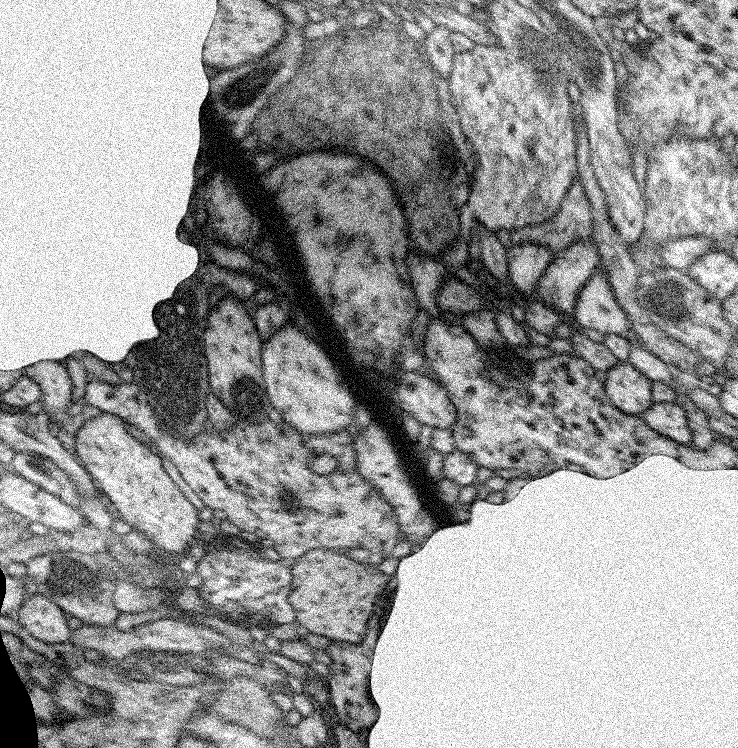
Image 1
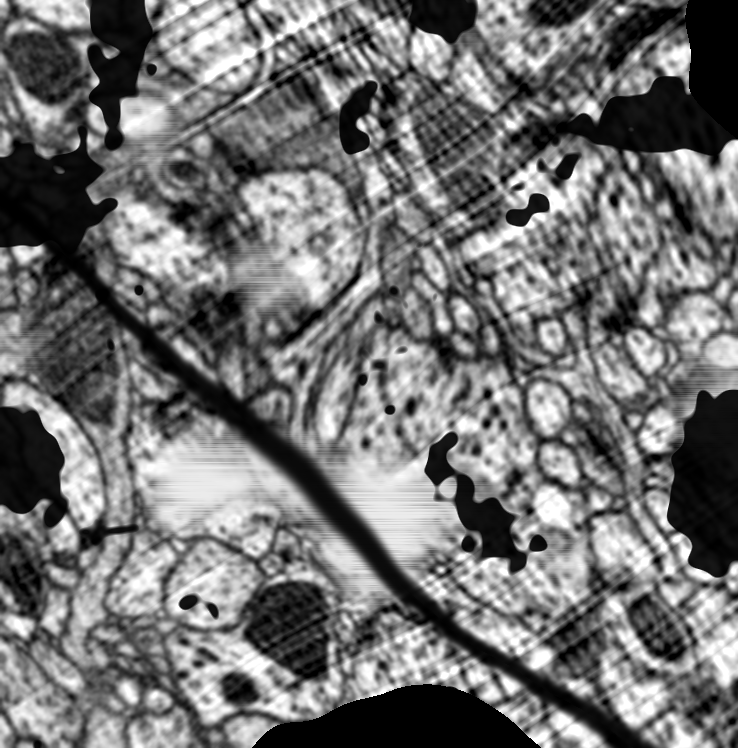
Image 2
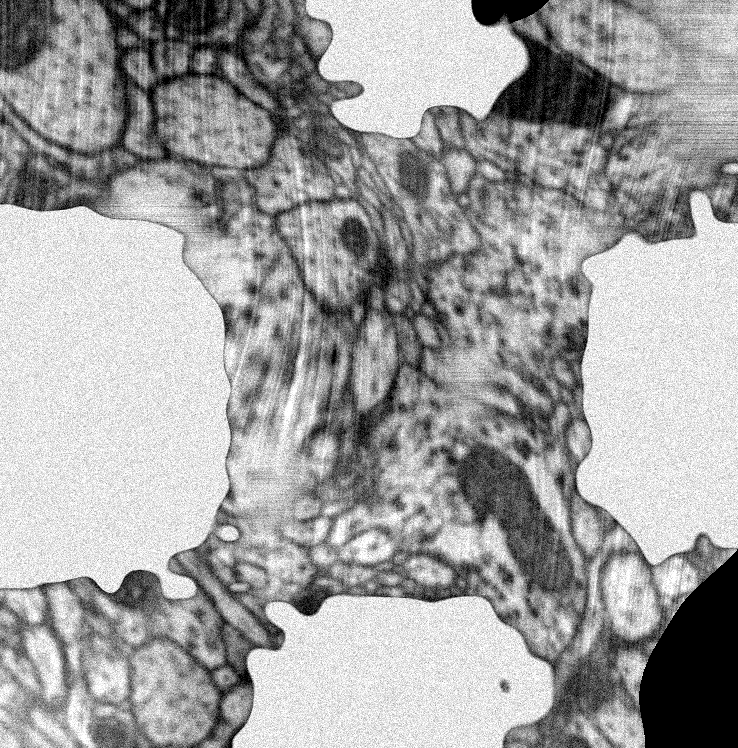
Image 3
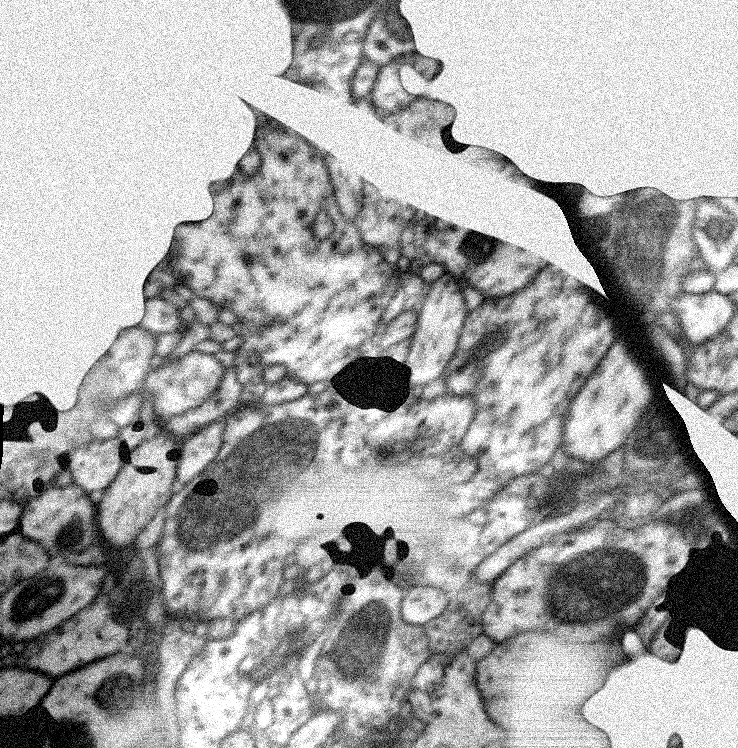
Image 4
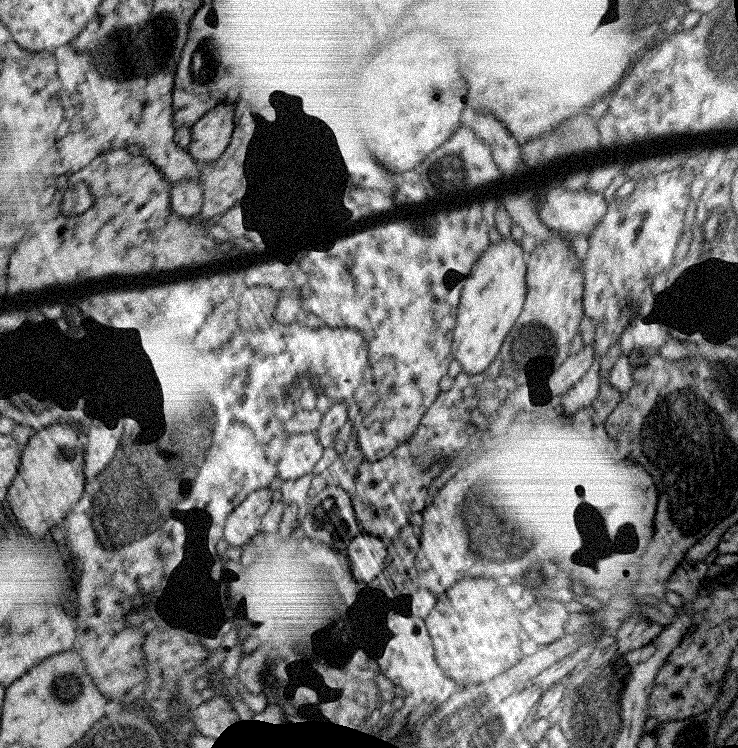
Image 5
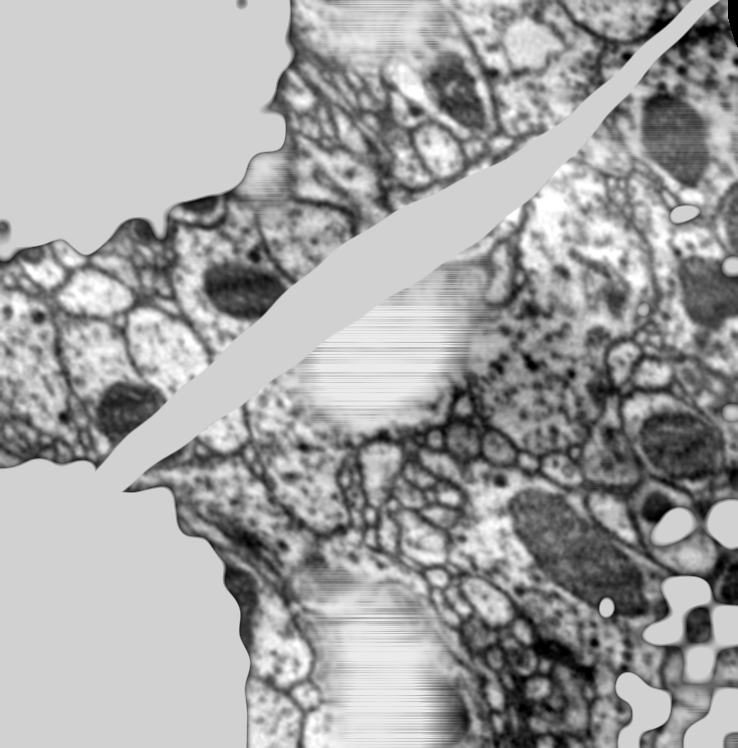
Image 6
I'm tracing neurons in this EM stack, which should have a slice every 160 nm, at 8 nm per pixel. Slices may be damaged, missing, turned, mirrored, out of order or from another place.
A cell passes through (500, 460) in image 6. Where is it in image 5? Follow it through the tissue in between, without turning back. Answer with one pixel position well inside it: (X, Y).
(222, 323)

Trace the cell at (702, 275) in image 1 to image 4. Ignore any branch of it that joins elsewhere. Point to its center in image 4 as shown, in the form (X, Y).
(157, 315)

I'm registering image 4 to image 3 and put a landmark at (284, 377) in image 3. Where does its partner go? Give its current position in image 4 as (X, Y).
(525, 354)

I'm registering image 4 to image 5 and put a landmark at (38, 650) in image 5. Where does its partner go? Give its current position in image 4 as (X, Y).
(94, 646)

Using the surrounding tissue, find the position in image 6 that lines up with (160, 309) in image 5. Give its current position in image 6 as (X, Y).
(535, 399)

